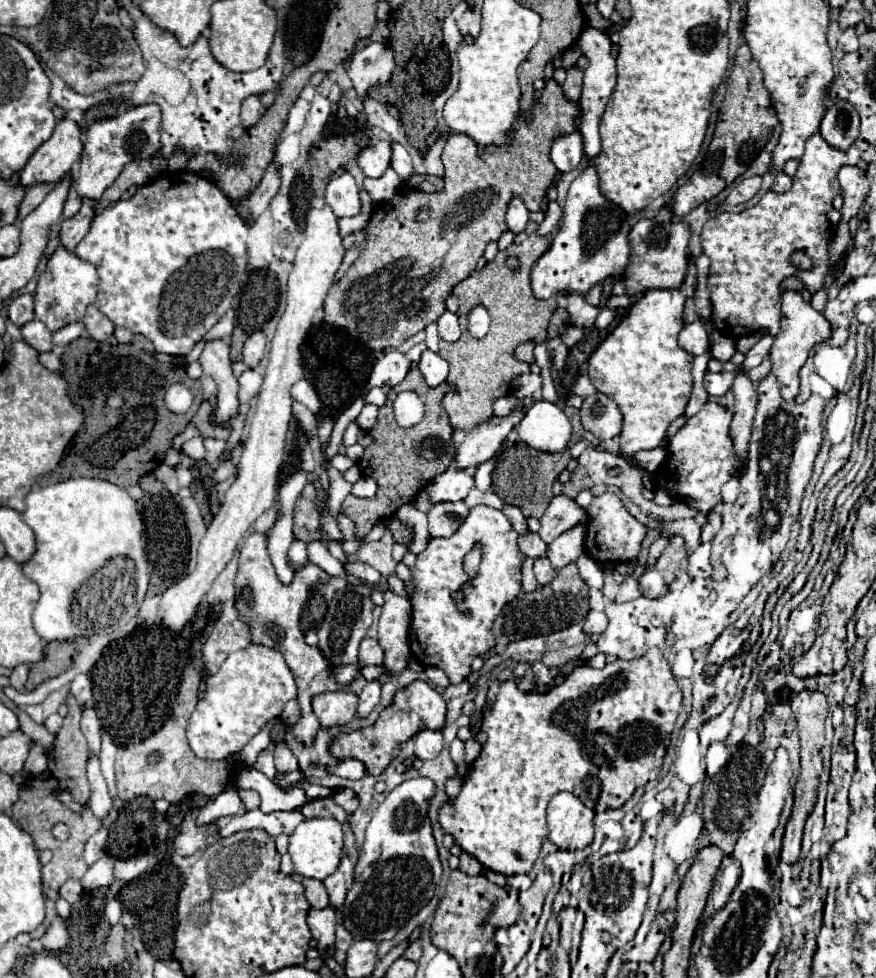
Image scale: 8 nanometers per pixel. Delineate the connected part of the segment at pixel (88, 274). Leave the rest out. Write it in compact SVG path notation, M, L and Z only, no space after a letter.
M57 247L53 257L47 261L45 271L39 277L35 291L35 317L47 325L49 331L59 331L61 327L81 321L87 305L97 297L97 271L91 263L77 259L75 253L69 253L63 247Z

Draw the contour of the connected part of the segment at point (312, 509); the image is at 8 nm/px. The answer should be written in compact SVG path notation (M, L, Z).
M307 483L307 487L303 489L303 493L295 505L293 535L305 543L317 541L319 527L321 527L321 523L319 523L317 505L315 505L315 487L313 487L313 483Z

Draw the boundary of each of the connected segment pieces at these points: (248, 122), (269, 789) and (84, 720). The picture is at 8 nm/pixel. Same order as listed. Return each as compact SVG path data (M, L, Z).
M251 95L249 99L245 99L245 103L241 105L241 125L245 129L253 127L265 113L265 107L261 105L259 97L257 95Z
M244 768L236 778L237 785L243 787L243 782L247 782L247 789L253 789L261 797L261 811L273 813L273 811L293 811L299 809L301 805L307 803L307 795L301 787L291 787L283 789L277 783L273 783L257 769Z
M85 707L81 711L81 731L89 743L89 751L93 751L95 755L99 755L99 747L101 747L101 739L99 739L99 729L101 729L101 721L95 713L93 707Z

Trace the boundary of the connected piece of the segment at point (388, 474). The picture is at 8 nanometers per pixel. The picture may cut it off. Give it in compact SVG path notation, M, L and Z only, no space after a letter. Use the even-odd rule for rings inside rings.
M413 367L407 377L399 383L397 389L391 391L389 401L385 407L381 407L381 413L377 417L377 423L369 431L373 437L373 443L365 447L363 451L363 465L361 459L357 461L361 475L373 477L377 481L377 493L371 499L357 499L357 497L347 497L343 501L343 513L355 523L355 533L359 537L367 537L371 527L377 523L377 519L389 519L395 515L395 511L405 505L413 503L415 497L425 489L425 485L441 475L455 459L455 447L453 447L453 429L449 427L447 413L441 407L441 399L445 393L453 391L453 385L441 383L439 387L429 387L417 367ZM397 391L415 391L423 403L425 403L425 417L419 425L403 429L395 423L393 419L393 397Z

